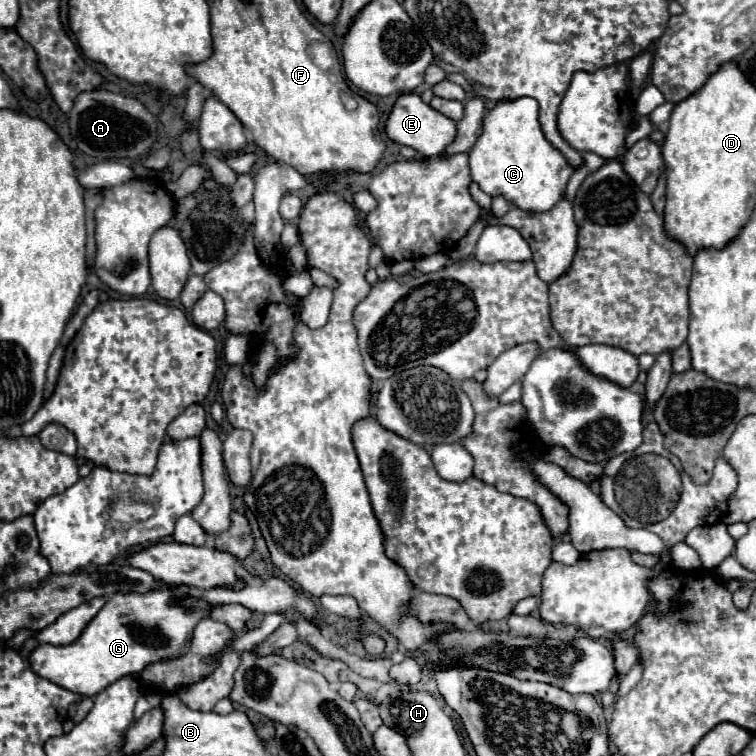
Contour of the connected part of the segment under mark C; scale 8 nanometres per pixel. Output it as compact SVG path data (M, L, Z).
M531 97L501 99L495 103L495 107L491 111L485 113L483 133L477 139L475 147L471 147L471 151L469 151L469 167L471 167L473 181L479 183L479 187L487 195L491 195L491 197L503 195L513 205L517 205L519 209L525 209L525 211L549 211L565 193L567 181L573 173L565 155L559 149L555 149L543 135L541 125L539 125L539 103Z

